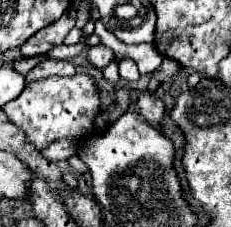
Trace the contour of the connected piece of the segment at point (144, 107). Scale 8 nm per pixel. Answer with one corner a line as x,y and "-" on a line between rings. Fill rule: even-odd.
138,92
136,106
138,106
140,114
148,122
162,124
162,118
164,118
164,102
160,98
156,98
154,94
148,94
148,92

